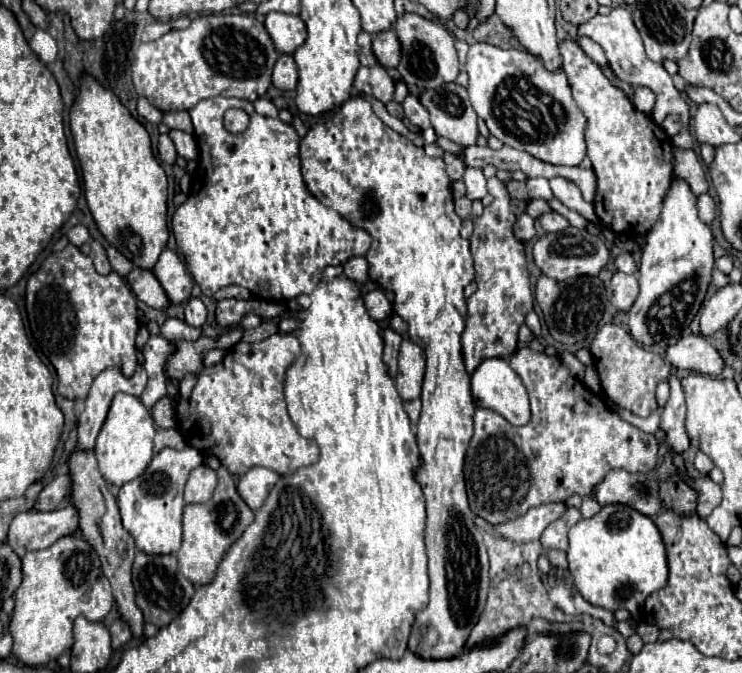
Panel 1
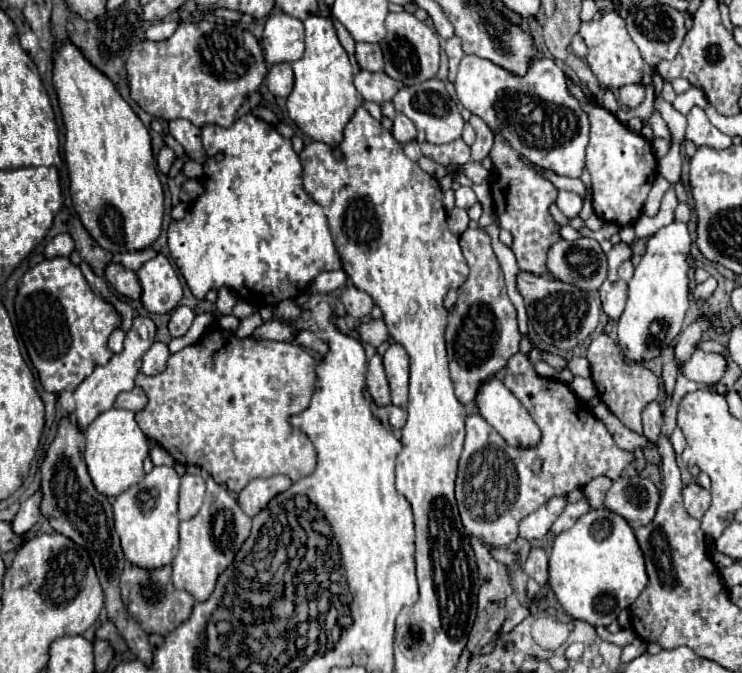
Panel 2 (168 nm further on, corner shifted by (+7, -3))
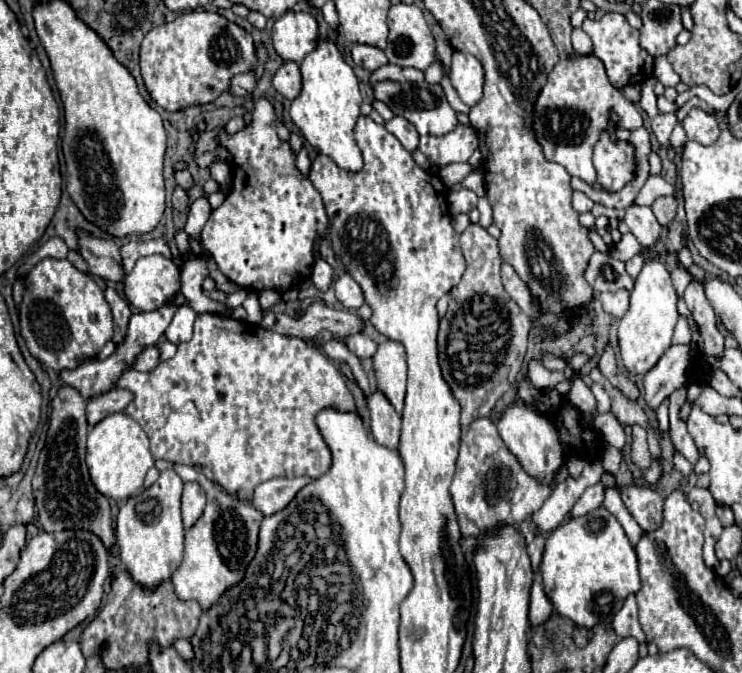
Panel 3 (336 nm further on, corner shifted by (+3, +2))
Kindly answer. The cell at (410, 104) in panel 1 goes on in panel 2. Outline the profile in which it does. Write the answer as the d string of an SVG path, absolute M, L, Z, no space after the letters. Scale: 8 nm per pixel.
M396 114L394 118L394 126L392 126L392 136L396 138L398 144L408 144L416 138L416 128L414 128L414 122L408 118L408 116L402 116L402 114Z

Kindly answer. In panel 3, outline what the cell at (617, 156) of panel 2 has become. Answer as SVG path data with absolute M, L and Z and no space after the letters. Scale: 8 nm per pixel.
M602 131L594 147L594 167L604 191L620 191L636 175L636 153L632 143L612 139L610 131Z

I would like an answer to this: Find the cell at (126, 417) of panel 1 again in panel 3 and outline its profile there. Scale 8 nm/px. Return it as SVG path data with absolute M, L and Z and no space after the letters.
M112 413L92 427L88 433L88 451L86 463L90 479L96 489L110 499L128 499L142 489L146 471L154 465L154 459L148 449L148 437L142 427L130 419L126 413Z

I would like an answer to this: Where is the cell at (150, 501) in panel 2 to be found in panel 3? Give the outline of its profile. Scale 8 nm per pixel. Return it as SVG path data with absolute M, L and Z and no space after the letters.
M166 469L160 473L158 481L154 485L150 485L148 489L144 489L142 493L136 493L132 497L128 497L122 505L120 505L120 513L118 513L118 527L116 527L116 537L118 537L118 549L120 549L120 559L124 563L124 567L128 569L128 573L132 575L132 579L140 585L146 587L154 587L158 583L162 583L164 579L168 579L176 567L182 561L182 551L184 551L184 525L182 525L182 517L180 517L180 497L182 497L182 479L174 473L174 469Z

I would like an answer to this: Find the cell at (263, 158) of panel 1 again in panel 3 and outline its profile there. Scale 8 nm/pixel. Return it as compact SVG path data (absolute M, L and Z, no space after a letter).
M262 97L262 99L256 99L252 121L246 127L242 127L234 135L230 135L226 129L218 133L216 143L224 147L232 157L230 161L232 183L224 203L210 213L210 219L206 221L200 237L188 237L190 253L194 255L210 253L218 269L232 283L254 293L262 293L266 289L286 293L298 287L304 279L308 279L318 259L314 253L314 243L328 233L328 215L326 215L322 197L314 189L310 179L298 171L296 153L292 151L288 141L282 141L278 137L274 121L276 121L276 115L270 101Z

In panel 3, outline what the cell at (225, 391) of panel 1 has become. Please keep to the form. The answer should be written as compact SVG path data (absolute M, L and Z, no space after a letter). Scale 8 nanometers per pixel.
M216 313L196 317L194 337L188 343L180 343L172 359L162 361L148 373L128 369L116 387L134 393L134 401L124 413L136 419L146 431L154 459L210 467L214 481L244 501L252 499L252 491L258 483L272 477L306 475L316 479L324 475L330 469L332 455L314 423L314 415L326 405L336 405L342 411L356 409L336 365L318 347L310 347L298 337L286 337L266 331L260 325Z

